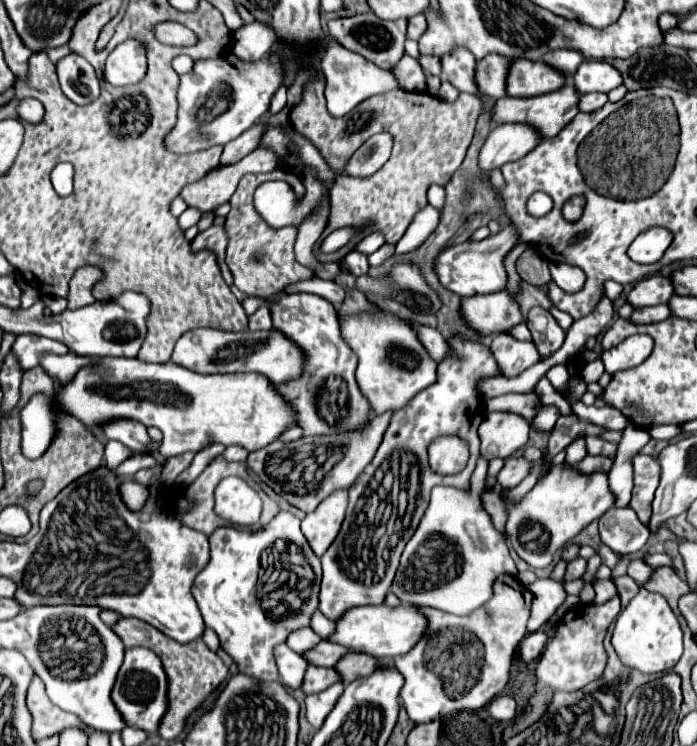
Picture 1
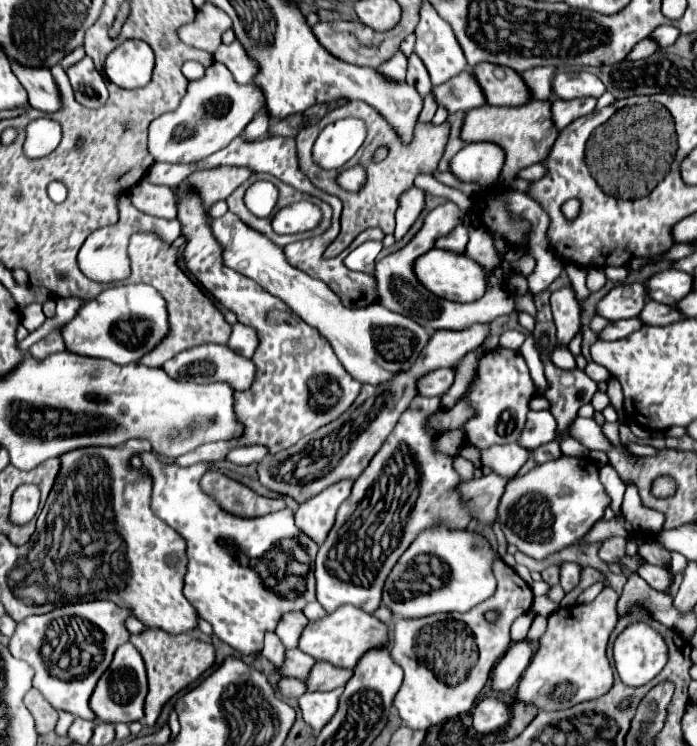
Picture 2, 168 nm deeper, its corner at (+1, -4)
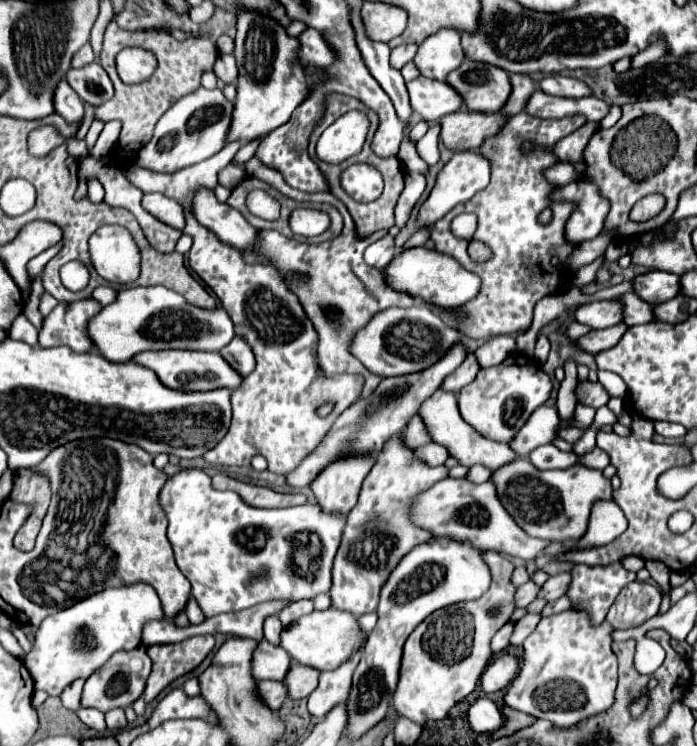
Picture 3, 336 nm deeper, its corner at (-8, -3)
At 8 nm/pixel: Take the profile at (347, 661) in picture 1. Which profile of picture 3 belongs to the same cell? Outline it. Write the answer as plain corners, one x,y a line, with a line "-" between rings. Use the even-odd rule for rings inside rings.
293,663
293,669
289,669
289,675
285,675
285,687
289,689
289,699
303,699
313,693
317,687
319,671

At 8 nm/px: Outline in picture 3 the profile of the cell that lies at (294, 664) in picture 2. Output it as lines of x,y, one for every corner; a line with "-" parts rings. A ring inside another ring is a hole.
265,639
257,643
257,651
253,651
253,669
251,669
257,681
261,679
281,681
289,671
289,667
291,667
291,659
283,649
269,645
269,641

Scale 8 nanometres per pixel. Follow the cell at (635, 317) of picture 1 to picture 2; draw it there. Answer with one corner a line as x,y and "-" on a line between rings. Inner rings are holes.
628,318
628,320
620,320
620,322
612,322
610,326
606,326
598,336
602,340
620,340
630,336
632,332
642,328
642,320
640,318

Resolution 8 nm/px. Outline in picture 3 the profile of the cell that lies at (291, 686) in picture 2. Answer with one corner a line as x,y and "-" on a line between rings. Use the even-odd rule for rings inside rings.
257,681
257,697
261,697
261,701
265,701
273,713
277,713
287,699
287,689
281,681

